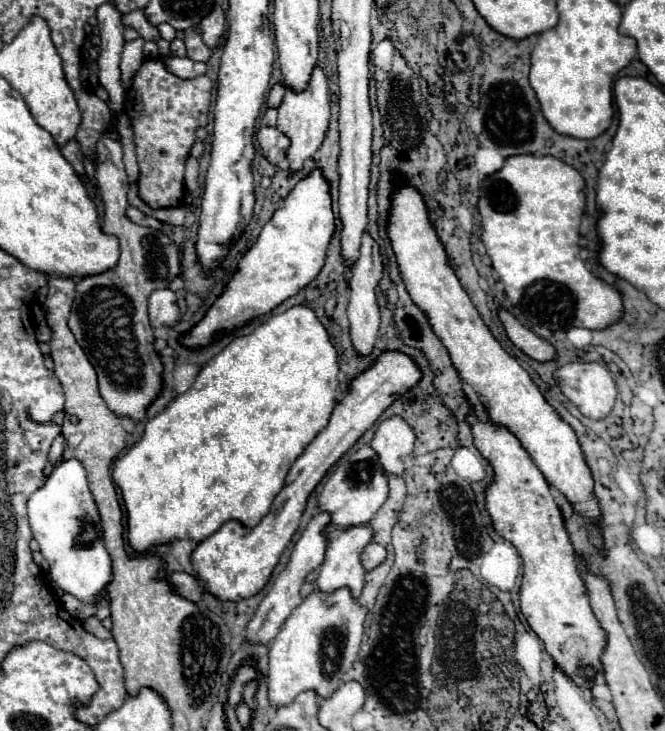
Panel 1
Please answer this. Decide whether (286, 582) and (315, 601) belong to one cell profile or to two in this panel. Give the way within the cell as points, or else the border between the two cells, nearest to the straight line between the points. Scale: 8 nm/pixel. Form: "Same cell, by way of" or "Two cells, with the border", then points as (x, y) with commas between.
Two cells, with the border (267, 645), (276, 638), (288, 616), (304, 601), (304, 598)

